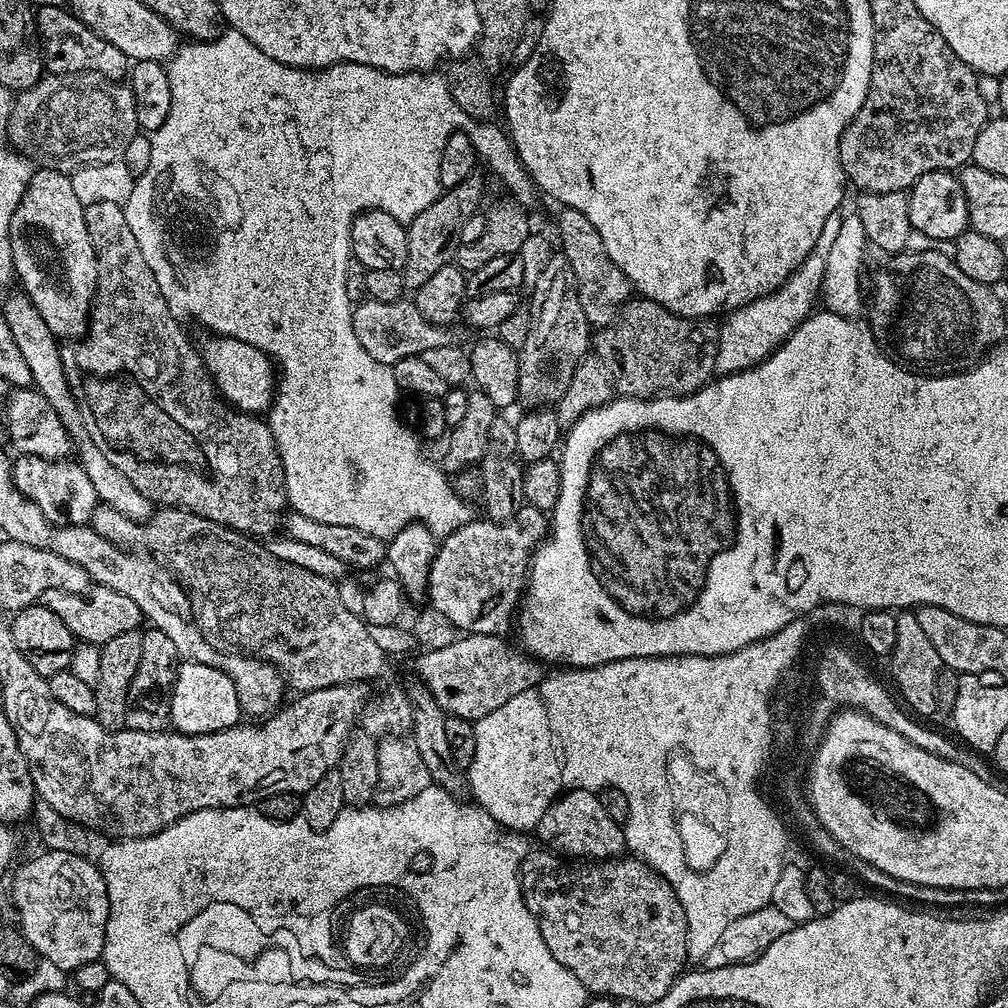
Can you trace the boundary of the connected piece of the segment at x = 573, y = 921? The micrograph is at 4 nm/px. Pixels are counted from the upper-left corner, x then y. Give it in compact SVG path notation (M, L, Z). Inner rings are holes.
M529 850L520 864L520 893L530 914L536 916L538 930L550 954L589 993L620 1002L633 1000L640 1006L658 1002L685 971L688 960L688 927L672 887L639 858L569 862L557 853L539 851Z

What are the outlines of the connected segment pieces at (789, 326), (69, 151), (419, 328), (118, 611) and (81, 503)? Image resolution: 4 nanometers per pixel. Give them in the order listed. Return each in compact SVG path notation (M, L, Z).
M839 211L830 214L830 218L826 218L826 226L822 226L822 234L816 243L815 252L807 256L800 267L795 268L776 291L768 292L746 306L735 308L723 317L724 324L722 320L719 325L720 337L716 343L717 373L744 372L761 364L803 320L813 315L817 307L815 304L818 304L820 283L824 280L824 256L830 250L834 234L838 234L838 226L842 226L843 221L844 216Z
M54 72L41 75L38 83L30 86L27 90L15 97L12 113L8 119L8 143L15 151L19 152L25 160L31 162L33 165L49 168L50 170L58 170L59 172L67 172L69 174L91 164L105 164L106 162L123 160L126 154L126 146L137 135L136 115L134 114L134 94L128 89L127 83L111 80L97 72Z
M404 298L394 302L365 299L357 303L352 309L352 325L354 334L358 334L358 342L362 342L362 350L366 350L370 358L389 366L402 358L420 356L434 346L446 346L454 340L447 327L440 327L434 322L427 321L415 305Z
M105 584L89 586L84 592L70 593L65 590L47 590L38 601L55 617L60 618L69 628L77 641L103 646L110 638L118 638L126 630L140 628L142 604L134 596L127 596Z
M41 456L15 457L12 465L12 480L16 489L28 500L34 501L46 514L50 523L63 526L65 524L87 525L92 516L92 511L98 508L96 491L90 478L86 478L86 470L71 459L47 460Z

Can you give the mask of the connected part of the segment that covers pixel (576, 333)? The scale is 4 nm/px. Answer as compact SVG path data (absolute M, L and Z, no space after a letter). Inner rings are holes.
M552 254L545 269L538 277L535 295L540 301L532 312L530 334L518 349L518 400L528 410L544 410L555 406L566 394L566 386L574 376L574 370L585 359L590 348L590 325L582 310L582 302L576 293L574 270L562 254Z

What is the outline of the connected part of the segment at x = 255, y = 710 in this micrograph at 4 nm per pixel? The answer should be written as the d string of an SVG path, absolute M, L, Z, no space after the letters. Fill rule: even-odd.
M152 604L147 605L146 612L153 616L153 621L158 622L159 627L163 628L167 632L168 636L175 644L180 645L180 651L185 657L193 664L205 664L211 668L220 668L225 674L229 676L234 682L234 690L238 694L238 702L240 703L241 713L248 718L267 718L277 711L285 703L286 697L284 697L284 690L286 691L286 681L281 675L279 669L275 665L268 663L265 660L257 658L249 658L244 654L225 654L218 647L213 647L209 641L204 639L201 629L197 627L195 623L187 624L180 616L175 616L170 609L164 604Z

